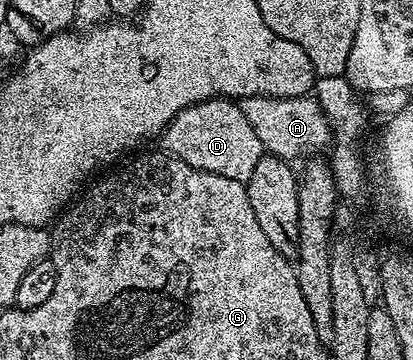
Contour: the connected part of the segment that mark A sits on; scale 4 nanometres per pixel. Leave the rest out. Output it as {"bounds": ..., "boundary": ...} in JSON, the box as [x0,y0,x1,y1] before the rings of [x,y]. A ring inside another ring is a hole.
{"bounds":[240,94,331,161],"boundary":[[[313,94],[300,97],[252,95],[241,100],[240,106],[244,117],[248,117],[252,130],[256,132],[256,137],[260,137],[263,152],[287,161],[302,161],[322,152],[320,150],[325,147],[326,142],[327,145],[331,142],[330,120]]]}

